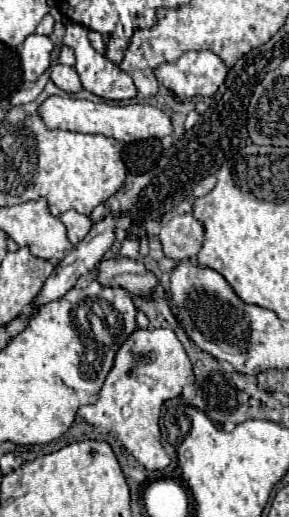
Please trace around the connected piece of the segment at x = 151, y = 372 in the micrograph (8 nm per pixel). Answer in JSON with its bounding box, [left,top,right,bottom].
[77,329,193,469]

